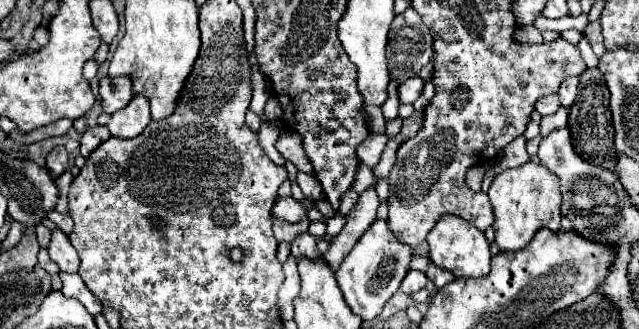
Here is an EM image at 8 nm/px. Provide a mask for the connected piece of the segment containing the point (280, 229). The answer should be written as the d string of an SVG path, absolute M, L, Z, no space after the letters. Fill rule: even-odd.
M308 211L306 212L306 217L297 224L280 221L280 219L274 217L274 227L272 229L276 240L278 242L291 243L296 238L296 235L307 232L310 225Z

